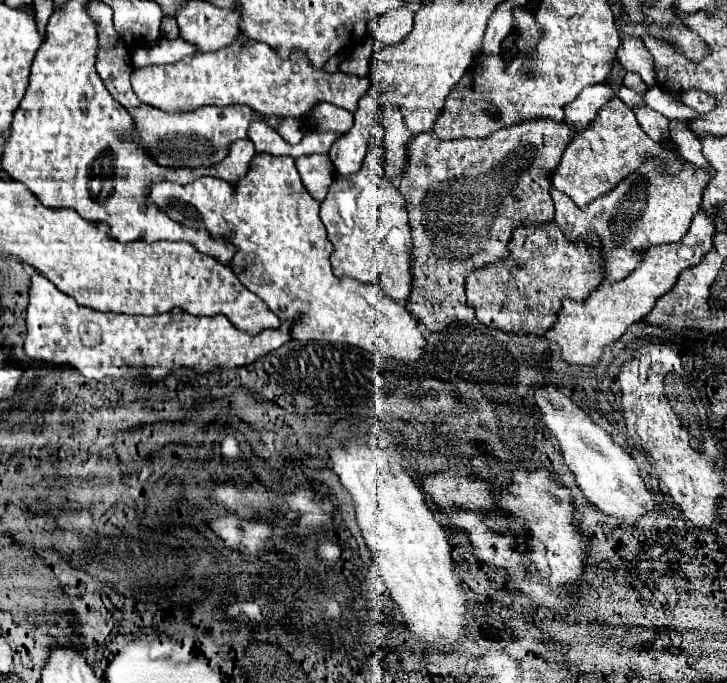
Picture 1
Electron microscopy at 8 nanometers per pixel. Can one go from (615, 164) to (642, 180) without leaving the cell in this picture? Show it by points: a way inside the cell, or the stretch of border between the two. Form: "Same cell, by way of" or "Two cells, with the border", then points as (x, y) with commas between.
Two cells, with the border (615, 187), (621, 184), (622, 180), (637, 172), (638, 168), (641, 168), (641, 165), (647, 160)

